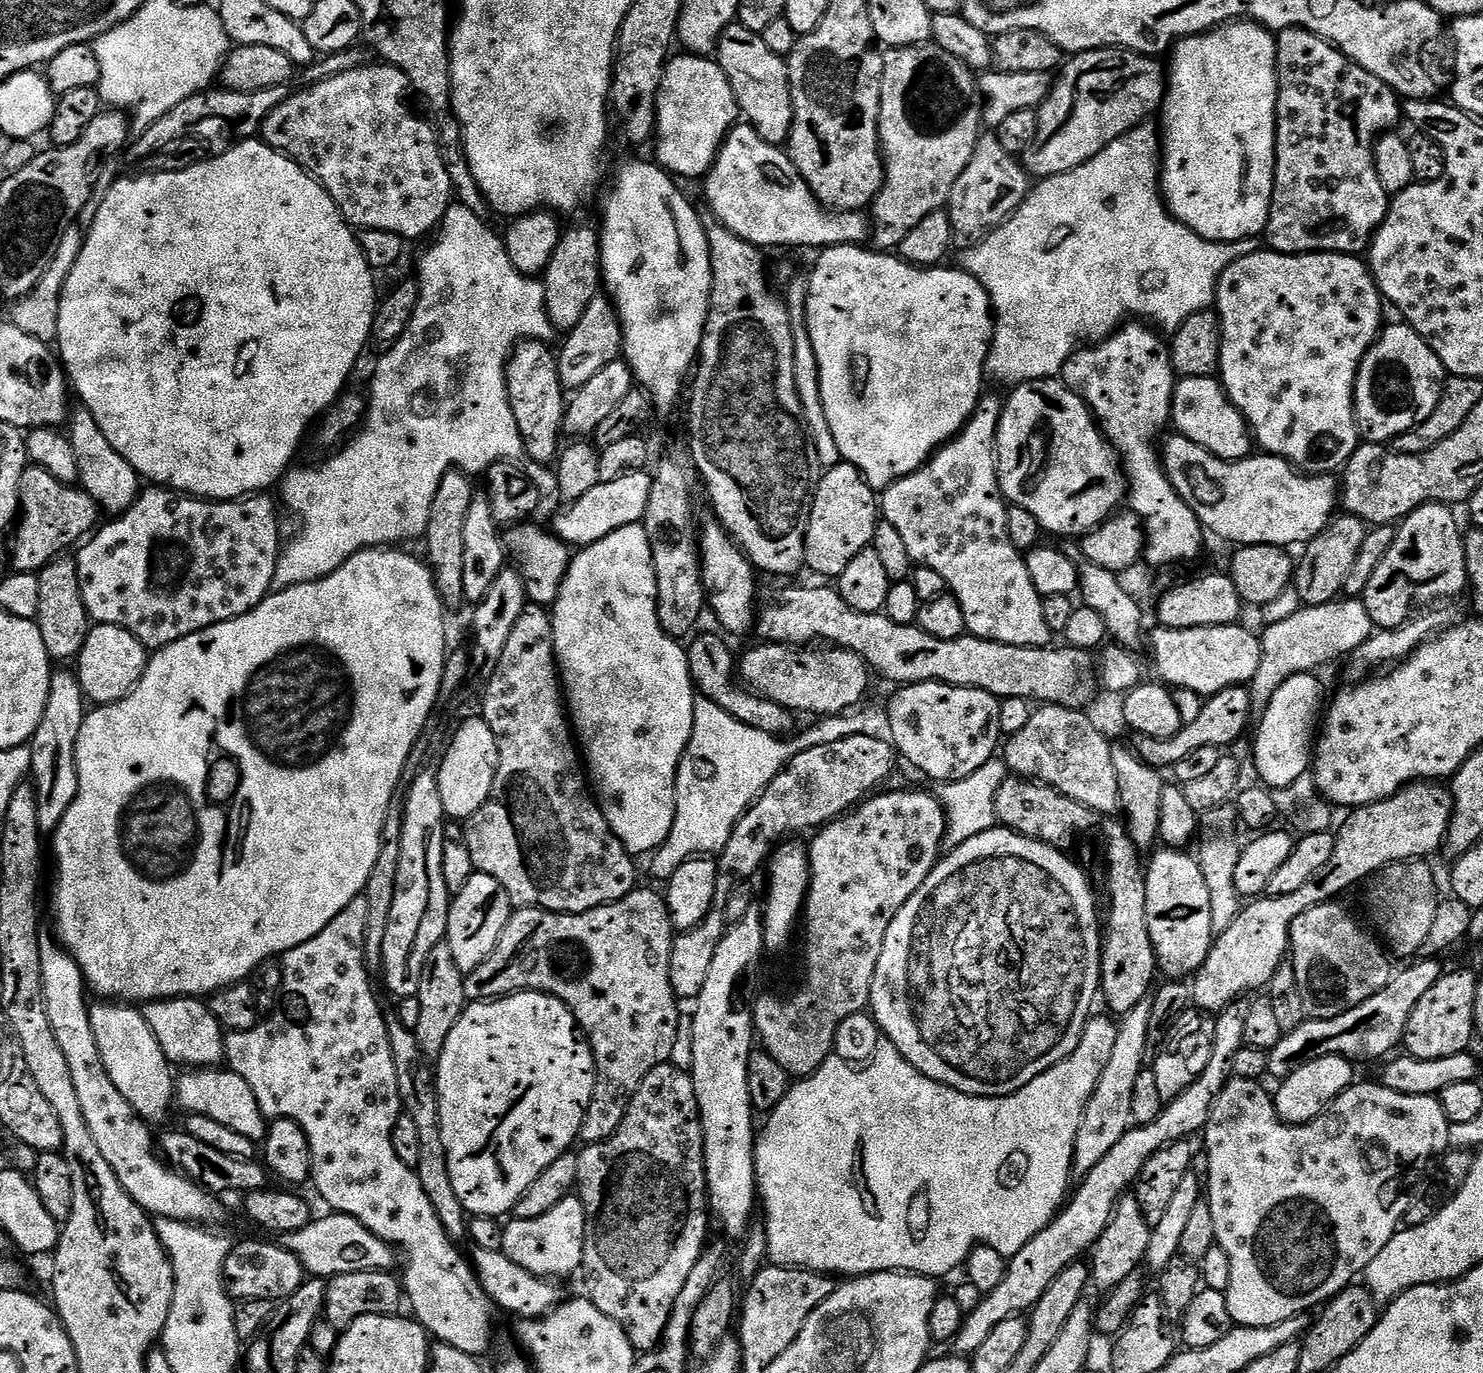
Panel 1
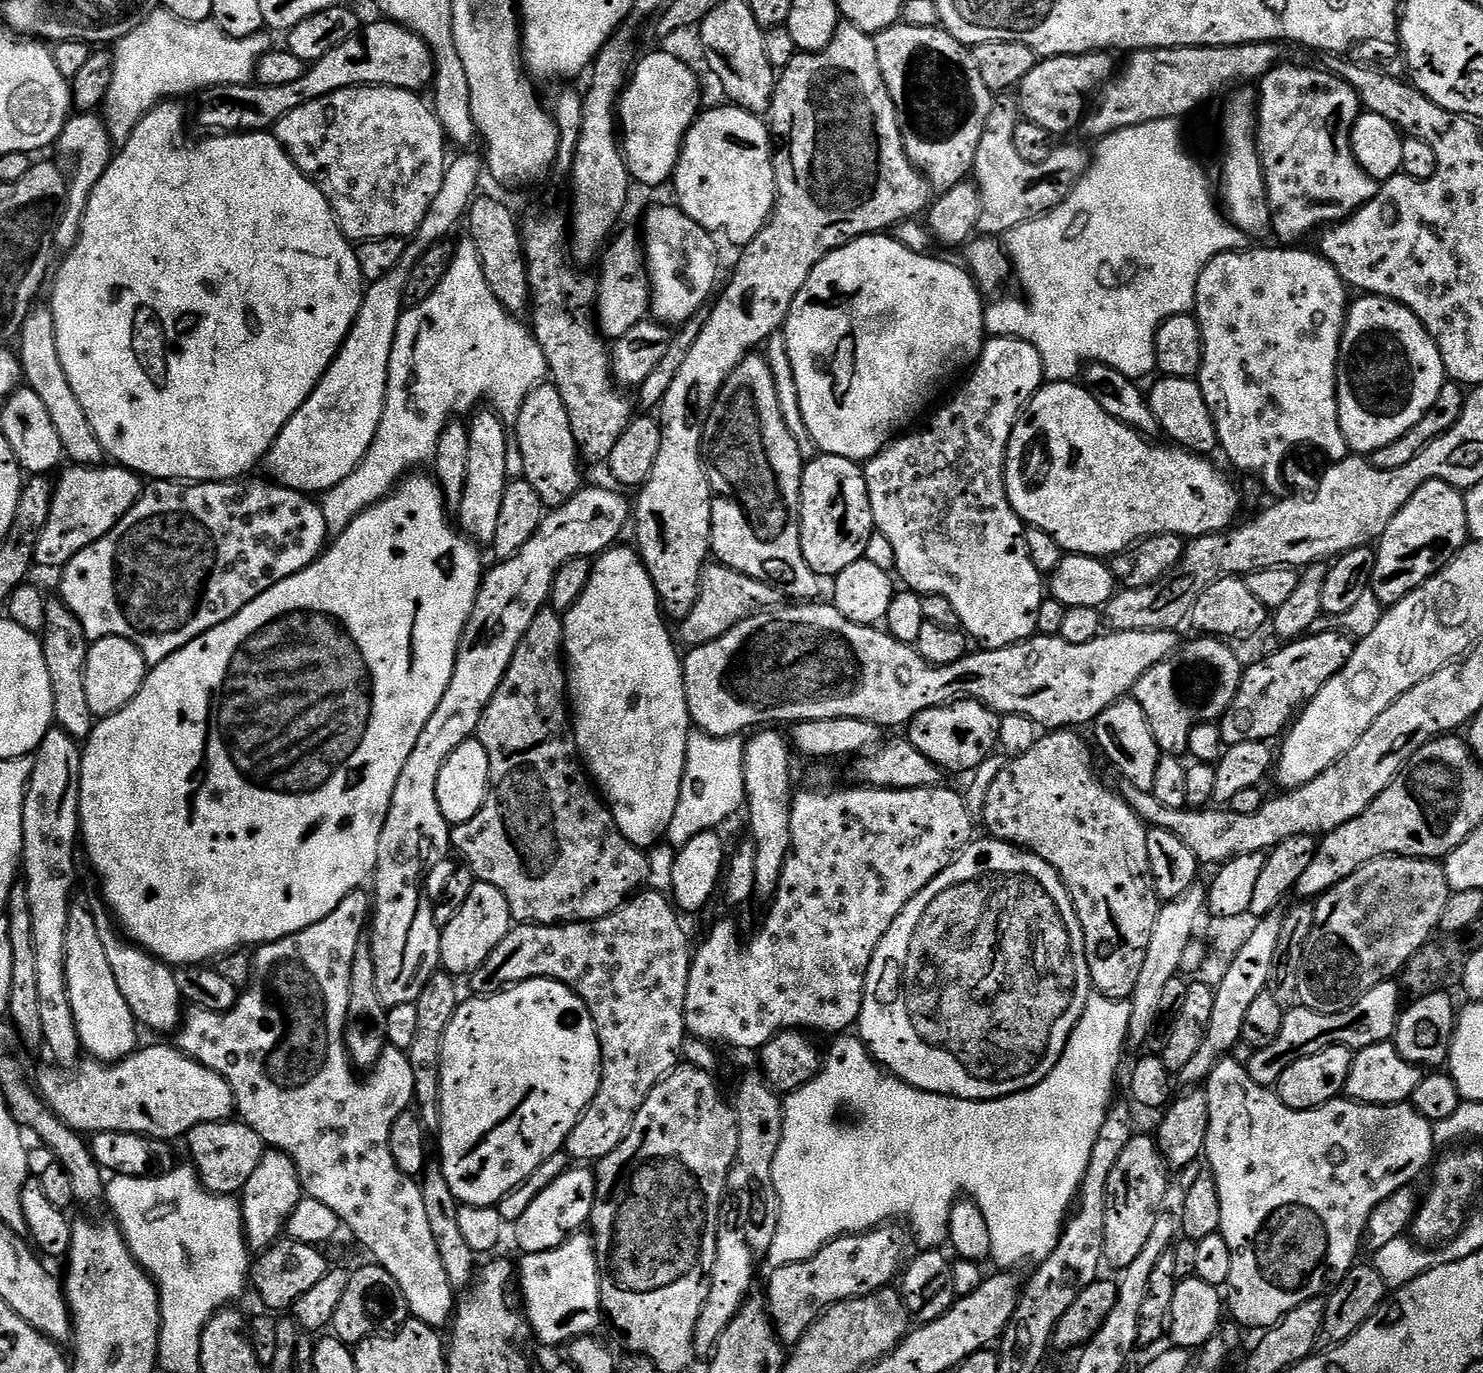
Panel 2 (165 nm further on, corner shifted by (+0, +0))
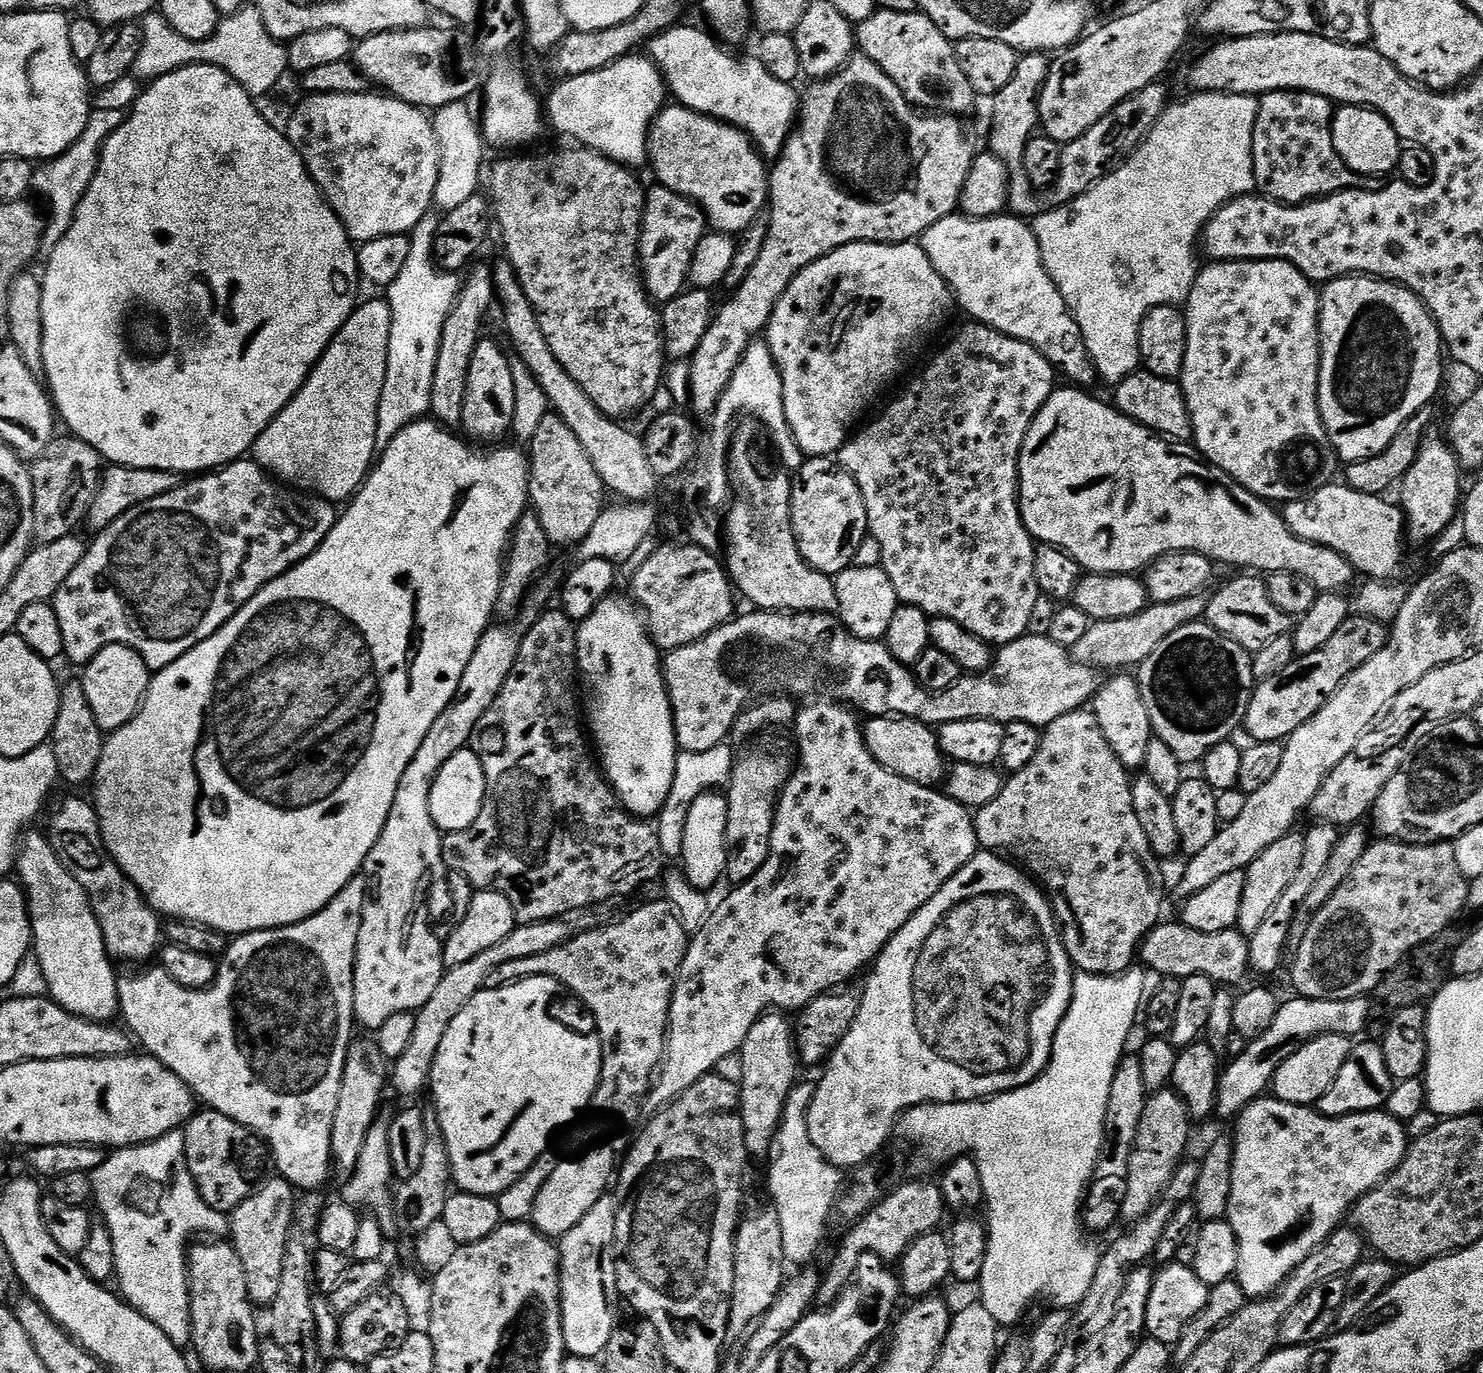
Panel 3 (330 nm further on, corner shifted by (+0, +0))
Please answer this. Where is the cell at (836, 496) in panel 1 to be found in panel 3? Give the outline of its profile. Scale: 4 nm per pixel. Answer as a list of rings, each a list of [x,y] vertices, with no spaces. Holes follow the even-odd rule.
[[[808,458],[801,468],[795,469],[792,482],[792,529],[798,550],[814,570],[836,577],[839,572],[853,567],[862,538],[869,535],[866,506],[858,490],[858,482],[832,458]]]

